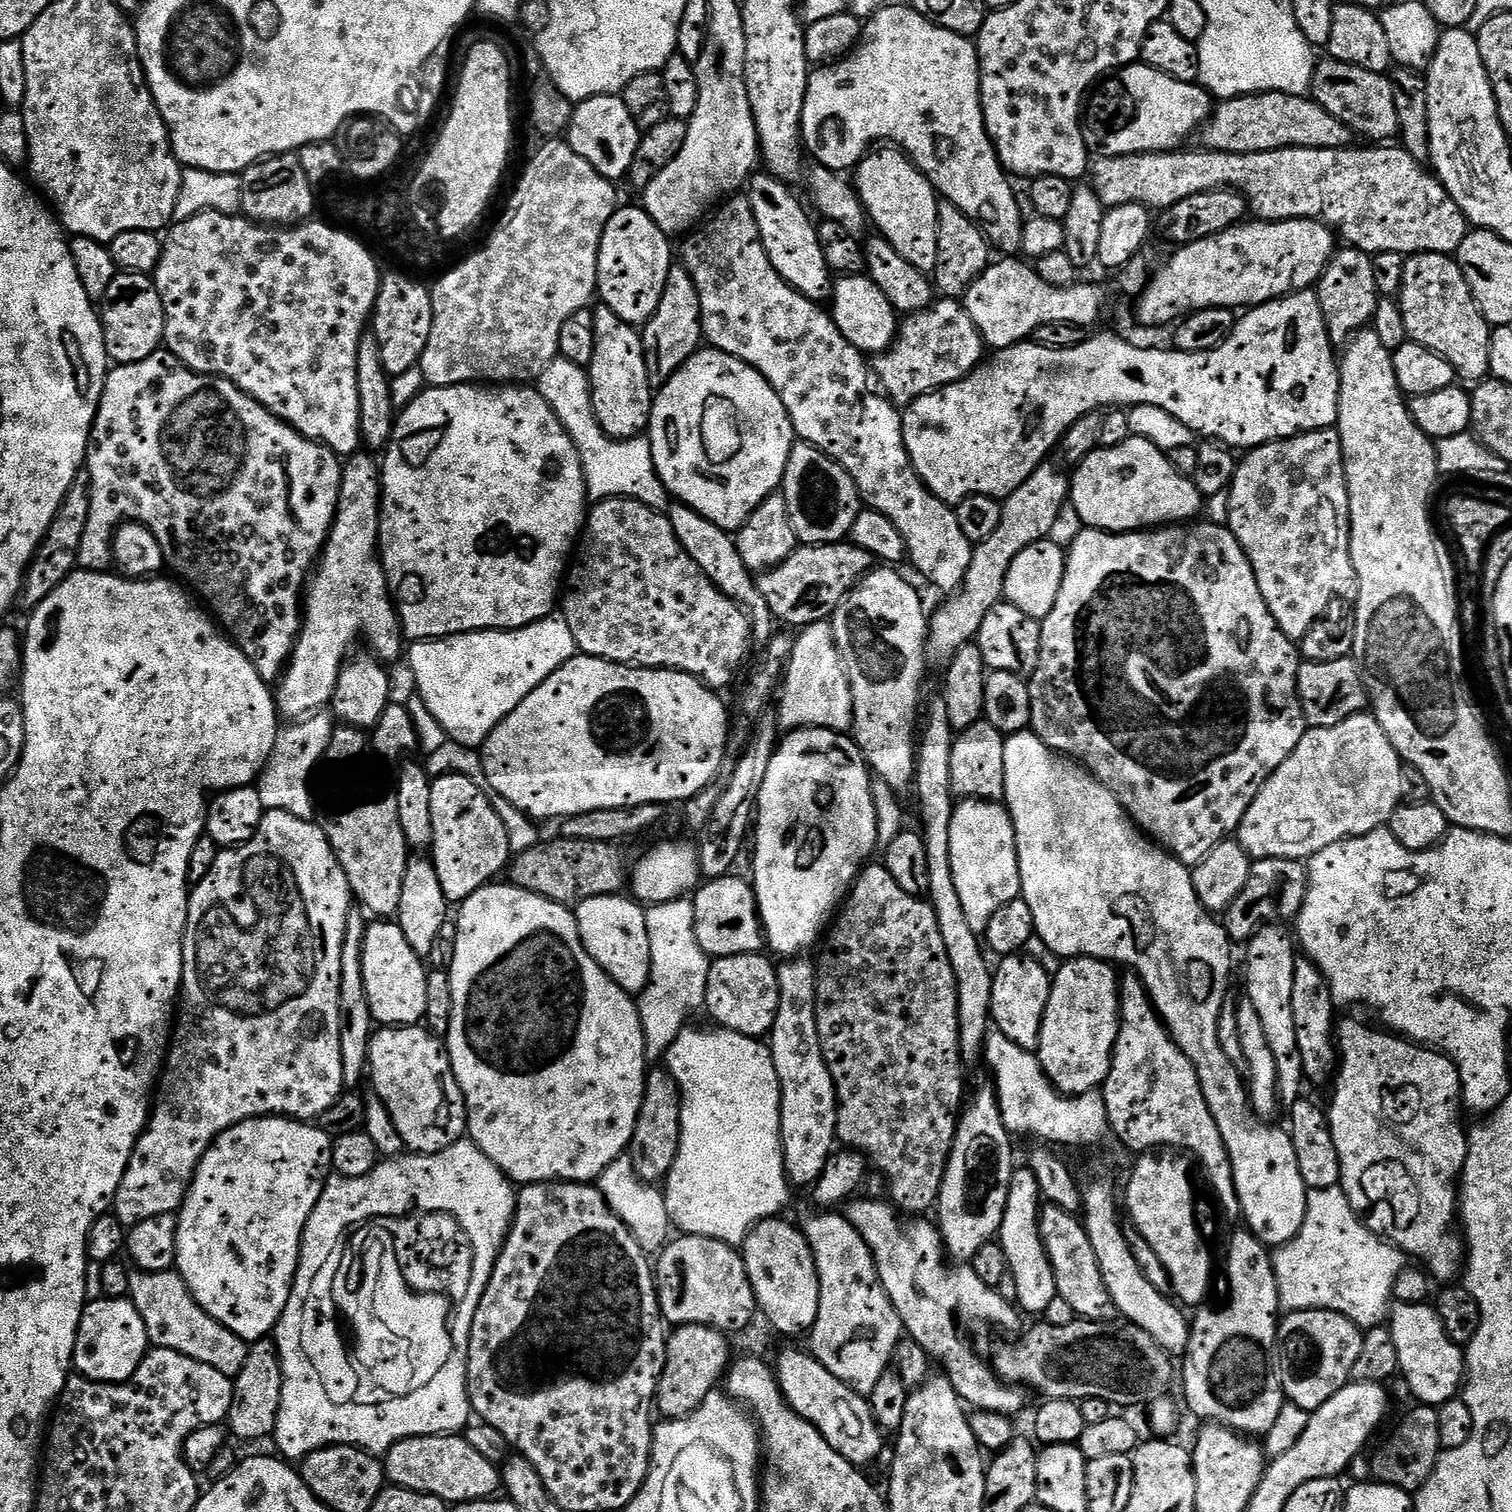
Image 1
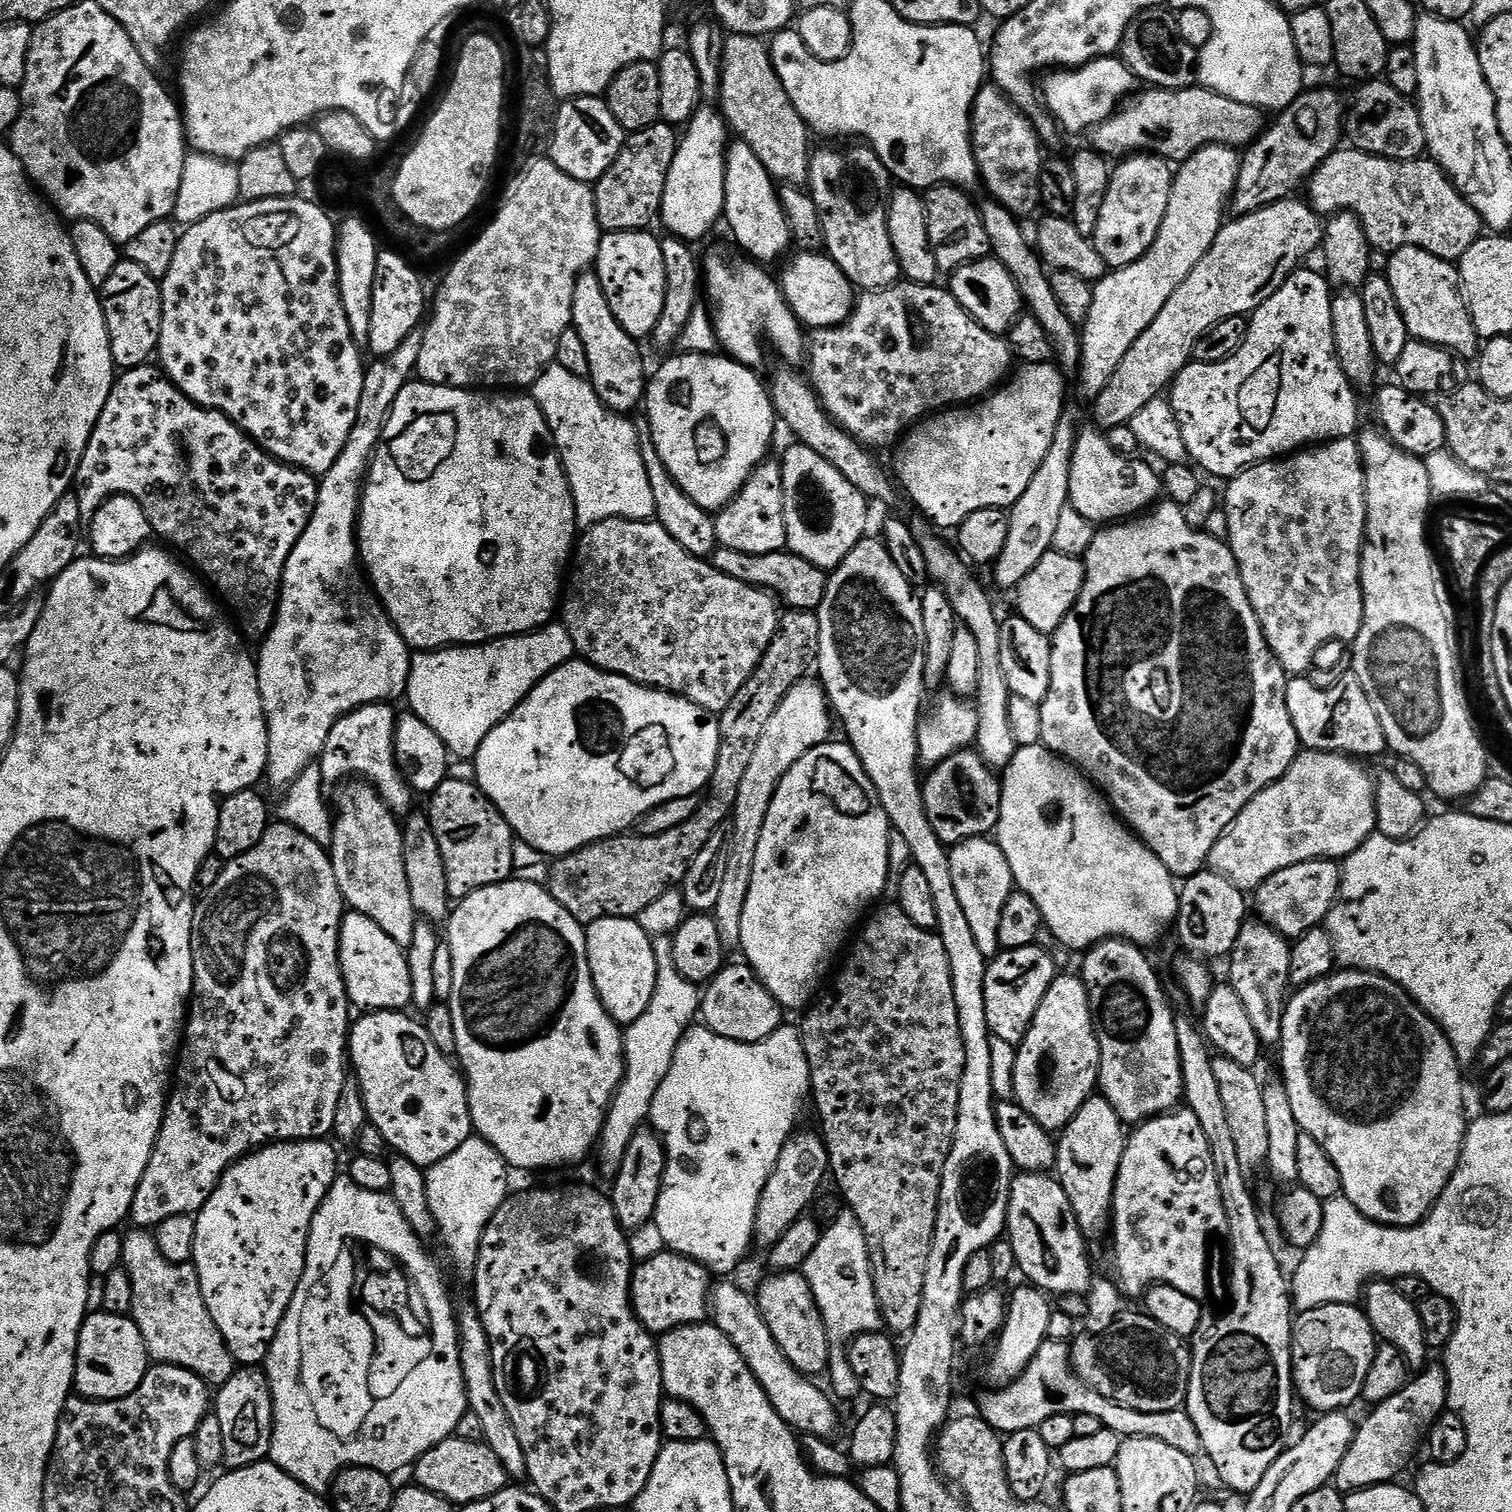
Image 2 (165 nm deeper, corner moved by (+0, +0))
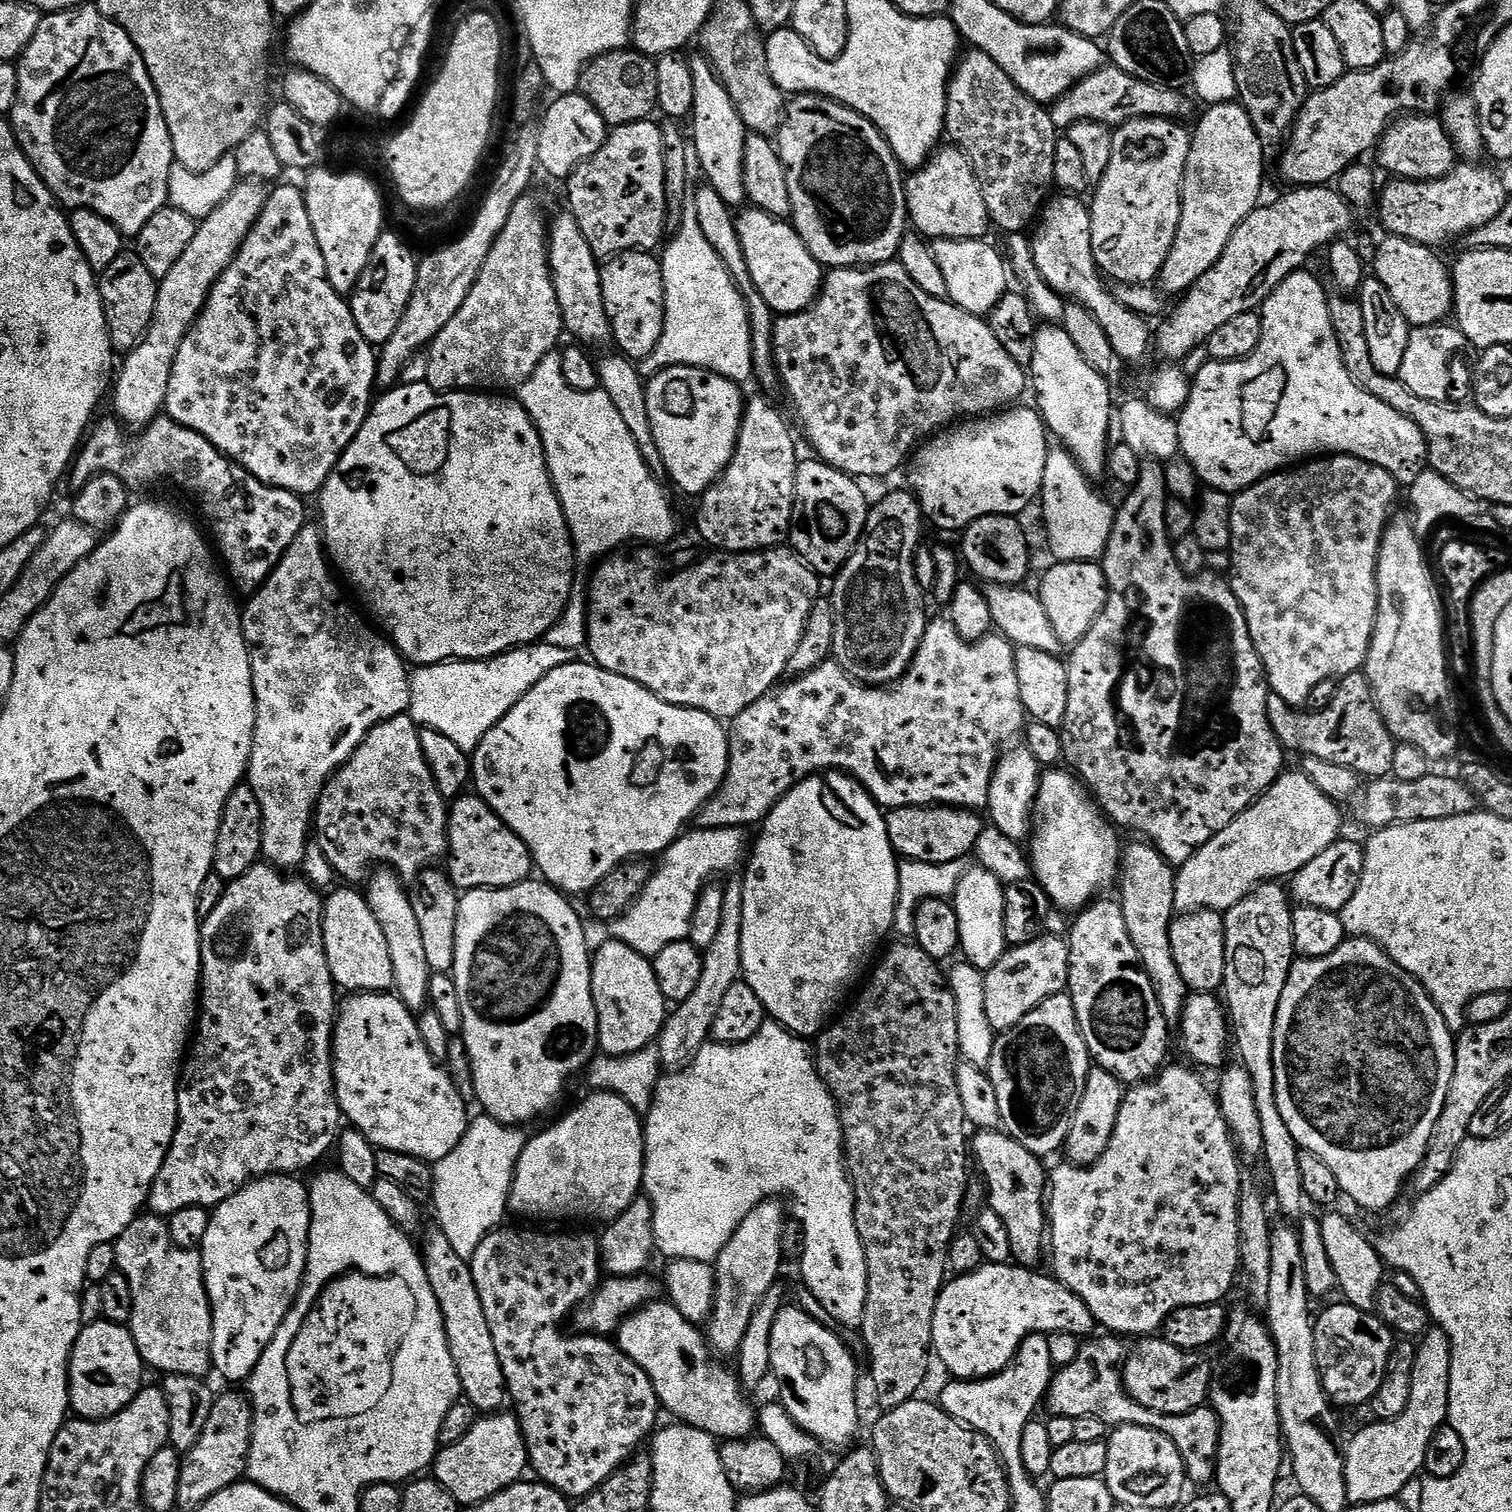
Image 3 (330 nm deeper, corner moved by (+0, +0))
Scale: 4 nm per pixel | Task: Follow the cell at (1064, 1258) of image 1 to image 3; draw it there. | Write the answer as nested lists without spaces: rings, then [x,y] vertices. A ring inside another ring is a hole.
[[[980,1130],[975,1133],[976,1137],[971,1137],[970,1140],[970,1156],[976,1164],[980,1167],[980,1172],[982,1175],[988,1179],[988,1184],[986,1183],[986,1200],[987,1203],[999,1214],[1002,1218],[1002,1222],[1006,1222],[1006,1230],[1010,1233],[1010,1246],[1012,1247],[1012,1260],[1015,1261],[1017,1265],[1020,1266],[1036,1266],[1040,1260],[1040,1251],[1045,1251],[1046,1248],[1046,1168],[1042,1165],[1041,1157],[1036,1156],[1030,1150],[1026,1150],[1026,1146],[1019,1144],[1015,1138],[1008,1135],[1007,1132],[1003,1130]]]

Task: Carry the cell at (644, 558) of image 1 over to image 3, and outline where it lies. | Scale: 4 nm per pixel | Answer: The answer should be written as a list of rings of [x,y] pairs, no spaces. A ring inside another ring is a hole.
[[[636,546],[631,550],[617,550],[604,557],[595,565],[596,573],[592,581],[586,585],[588,594],[588,642],[587,651],[592,651],[591,659],[600,668],[618,674],[622,678],[630,678],[630,682],[638,682],[646,690],[650,690],[667,704],[677,704],[679,708],[693,708],[710,714],[721,722],[731,722],[742,710],[746,710],[754,702],[768,695],[781,683],[782,677],[787,673],[790,654],[798,648],[802,634],[806,628],[806,618],[814,602],[821,595],[821,577],[812,571],[805,560],[801,560],[795,551],[788,546],[765,548],[758,552],[725,552],[717,551],[716,556],[705,555],[699,562],[686,569],[673,571],[663,580],[660,577],[660,564],[651,547]]]

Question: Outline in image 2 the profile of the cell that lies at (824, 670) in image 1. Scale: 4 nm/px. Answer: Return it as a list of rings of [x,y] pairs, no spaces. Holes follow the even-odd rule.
[[[816,678],[799,680],[782,698],[778,710],[770,718],[766,731],[758,746],[742,783],[738,785],[738,798],[732,807],[730,823],[732,825],[732,845],[730,858],[726,866],[726,875],[722,881],[718,906],[715,910],[718,932],[722,934],[725,949],[736,950],[740,946],[742,934],[742,910],[746,910],[746,894],[750,894],[750,878],[754,874],[754,854],[758,854],[758,838],[762,838],[762,826],[766,826],[766,814],[770,802],[780,785],[780,779],[787,774],[790,766],[798,762],[812,748],[829,743],[834,713],[829,705],[824,686]]]

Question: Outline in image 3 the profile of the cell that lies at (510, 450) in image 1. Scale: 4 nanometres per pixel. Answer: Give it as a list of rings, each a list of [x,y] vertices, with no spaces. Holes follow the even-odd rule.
[[[401,383],[395,388],[387,389],[383,393],[384,396],[375,401],[368,410],[368,416],[364,419],[362,430],[358,430],[358,434],[350,442],[350,446],[346,446],[346,450],[340,455],[340,461],[334,466],[334,470],[326,478],[326,482],[320,487],[318,493],[318,501],[320,500],[320,521],[318,527],[320,535],[324,542],[326,555],[333,565],[361,592],[362,595],[368,596],[368,600],[372,603],[374,611],[380,615],[379,627],[383,629],[389,640],[392,641],[394,647],[400,651],[400,655],[405,661],[412,666],[423,666],[425,664],[443,664],[450,660],[489,660],[495,656],[502,655],[503,652],[509,652],[512,648],[521,648],[523,644],[535,644],[543,641],[544,635],[550,630],[550,626],[554,626],[560,621],[560,615],[564,613],[564,608],[571,600],[574,591],[572,579],[576,576],[576,568],[578,569],[578,561],[576,558],[576,549],[572,546],[572,535],[568,529],[568,523],[564,517],[564,511],[560,505],[558,494],[552,485],[552,479],[548,473],[546,466],[546,458],[544,457],[544,447],[542,446],[542,438],[538,434],[538,430],[534,426],[534,422],[530,418],[530,414],[526,414],[526,410],[520,405],[519,399],[503,400],[503,395],[489,394],[484,390],[461,390],[458,392],[436,392],[429,384],[405,384]]]

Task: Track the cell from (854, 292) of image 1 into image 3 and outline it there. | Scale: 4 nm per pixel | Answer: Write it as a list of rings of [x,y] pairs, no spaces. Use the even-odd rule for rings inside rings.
[[[749,207],[747,211],[741,211],[736,216],[736,229],[750,278],[758,294],[762,294],[762,298],[766,298],[766,306],[770,306],[773,313],[780,316],[806,311],[820,295],[825,269],[813,258],[810,250],[806,250],[802,238],[791,223],[778,220],[761,212],[759,208]]]

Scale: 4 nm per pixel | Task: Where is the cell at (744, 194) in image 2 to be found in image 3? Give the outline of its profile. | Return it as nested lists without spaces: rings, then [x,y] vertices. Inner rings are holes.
[[[697,54],[691,57],[690,74],[694,82],[694,106],[690,123],[692,123],[692,136],[690,132],[690,144],[694,149],[694,160],[700,163],[700,168],[704,171],[707,187],[718,190],[722,194],[722,202],[726,202],[732,209],[736,210],[747,201],[748,195],[744,189],[744,147],[746,138],[750,135],[747,128],[744,127],[742,118],[722,82],[716,77],[716,72],[712,69],[712,64],[703,55]]]

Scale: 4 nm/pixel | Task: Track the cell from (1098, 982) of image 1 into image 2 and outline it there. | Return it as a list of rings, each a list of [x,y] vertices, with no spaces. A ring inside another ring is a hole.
[[[1068,974],[1057,975],[1050,990],[1046,990],[1046,998],[1042,998],[1042,1006],[1038,1006],[1038,1014],[1034,1014],[1034,1022],[1026,1038],[1018,1045],[1014,1062],[1012,1091],[1015,1103],[1020,1104],[1034,1122],[1049,1130],[1063,1130],[1075,1118],[1088,1097],[1097,1091],[1100,1078],[1100,1047],[1088,991],[1079,975],[1064,975]]]

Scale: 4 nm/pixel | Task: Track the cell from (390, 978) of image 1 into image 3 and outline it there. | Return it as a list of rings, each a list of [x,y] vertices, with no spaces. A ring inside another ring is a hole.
[[[340,887],[324,902],[324,953],[332,981],[341,989],[349,988],[347,991],[352,994],[387,993],[394,985],[394,966],[390,966],[386,934],[382,934],[382,926],[378,926],[378,918],[374,918],[367,899],[361,893],[359,896],[355,887]]]

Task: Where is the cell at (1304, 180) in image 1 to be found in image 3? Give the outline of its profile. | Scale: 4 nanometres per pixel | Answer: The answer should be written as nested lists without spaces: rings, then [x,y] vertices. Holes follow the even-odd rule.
[[[1457,163],[1441,180],[1389,179],[1378,196],[1383,231],[1419,244],[1437,246],[1459,236],[1467,237],[1468,233],[1486,226],[1490,218],[1498,218],[1502,206],[1510,199],[1510,192],[1498,173],[1472,164],[1475,163]]]

